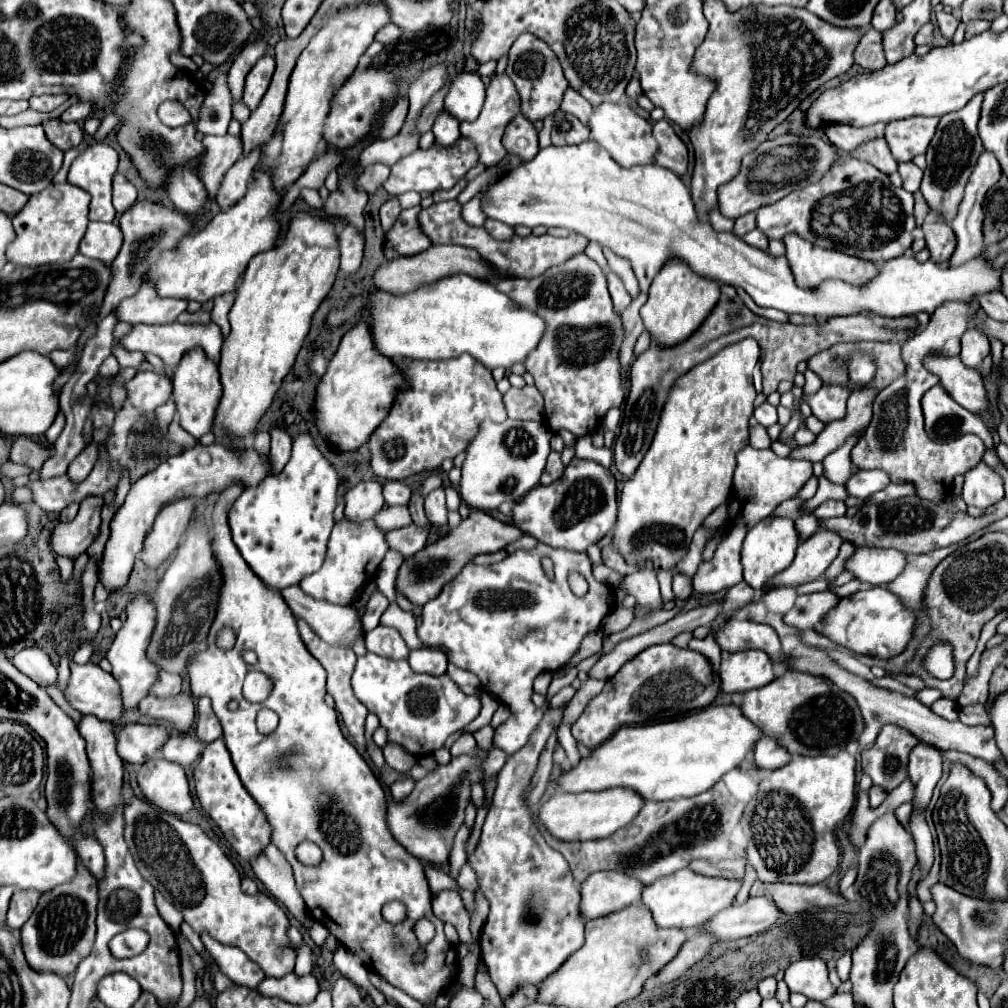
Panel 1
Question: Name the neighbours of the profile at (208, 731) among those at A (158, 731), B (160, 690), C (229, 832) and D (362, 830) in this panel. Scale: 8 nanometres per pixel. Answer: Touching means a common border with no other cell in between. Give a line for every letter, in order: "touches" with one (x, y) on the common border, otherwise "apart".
A: apart
B: apart
C: touches (214, 740)
D: touches (213, 712)

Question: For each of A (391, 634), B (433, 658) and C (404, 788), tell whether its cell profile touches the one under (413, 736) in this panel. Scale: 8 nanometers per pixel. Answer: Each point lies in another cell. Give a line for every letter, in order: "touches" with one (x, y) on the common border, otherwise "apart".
A: touches (386, 656)
B: touches (423, 672)
C: apart

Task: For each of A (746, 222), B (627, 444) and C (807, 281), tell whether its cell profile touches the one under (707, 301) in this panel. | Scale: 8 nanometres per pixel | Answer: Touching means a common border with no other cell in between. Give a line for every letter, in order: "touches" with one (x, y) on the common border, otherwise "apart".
A: apart
B: touches (691, 333)
C: apart

